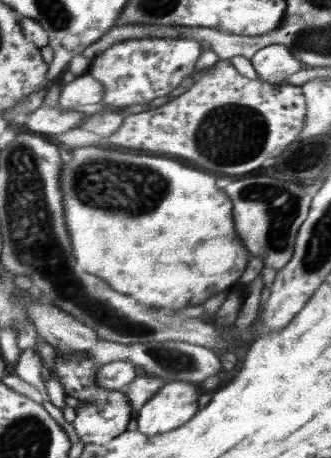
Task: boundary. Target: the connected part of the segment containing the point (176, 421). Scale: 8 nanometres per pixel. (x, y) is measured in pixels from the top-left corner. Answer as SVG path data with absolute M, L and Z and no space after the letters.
M175 381L166 383L159 389L138 411L134 412L137 420L137 431L145 436L165 434L184 426L197 413L199 392L195 390L195 384L191 382Z

